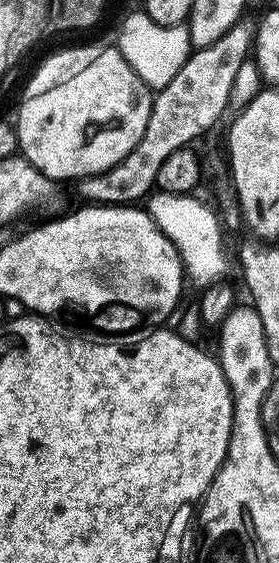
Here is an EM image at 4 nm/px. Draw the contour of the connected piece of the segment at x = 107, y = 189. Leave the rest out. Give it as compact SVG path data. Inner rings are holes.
M241 19L212 45L205 49L196 49L188 58L188 62L162 87L152 98L150 123L146 123L146 131L142 131L142 139L138 139L138 147L126 155L104 173L95 173L93 177L82 177L75 182L76 193L81 202L88 205L127 205L140 203L153 192L158 171L166 158L174 155L174 151L193 144L195 137L203 135L207 129L216 125L216 120L229 108L231 87L234 86L235 75L242 63L249 60L254 49L257 22Z

